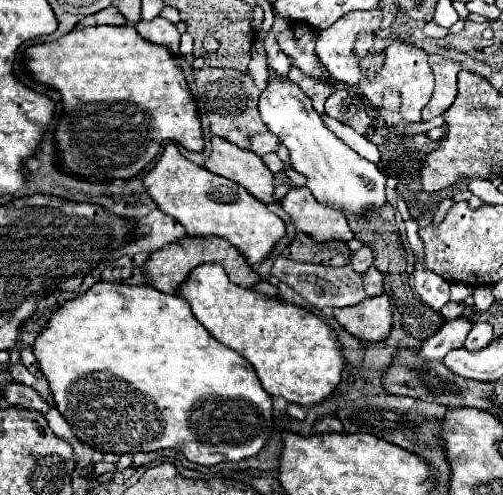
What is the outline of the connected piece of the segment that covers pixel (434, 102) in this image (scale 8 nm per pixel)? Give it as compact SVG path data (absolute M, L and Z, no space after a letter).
M430 54L428 64L436 76L436 88L434 88L430 102L422 110L422 120L436 118L452 106L452 102L456 98L456 74L460 72L460 66L456 62L448 60L440 54Z

